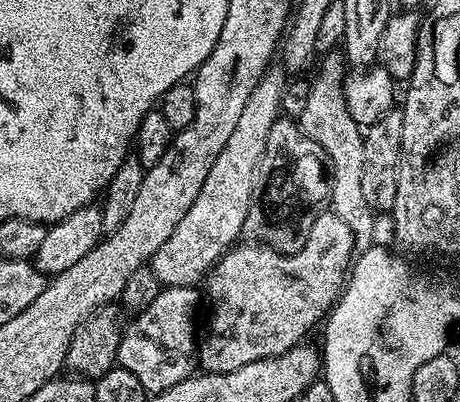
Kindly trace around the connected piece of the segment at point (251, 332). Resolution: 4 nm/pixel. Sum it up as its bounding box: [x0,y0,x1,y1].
[198,209,357,375]

